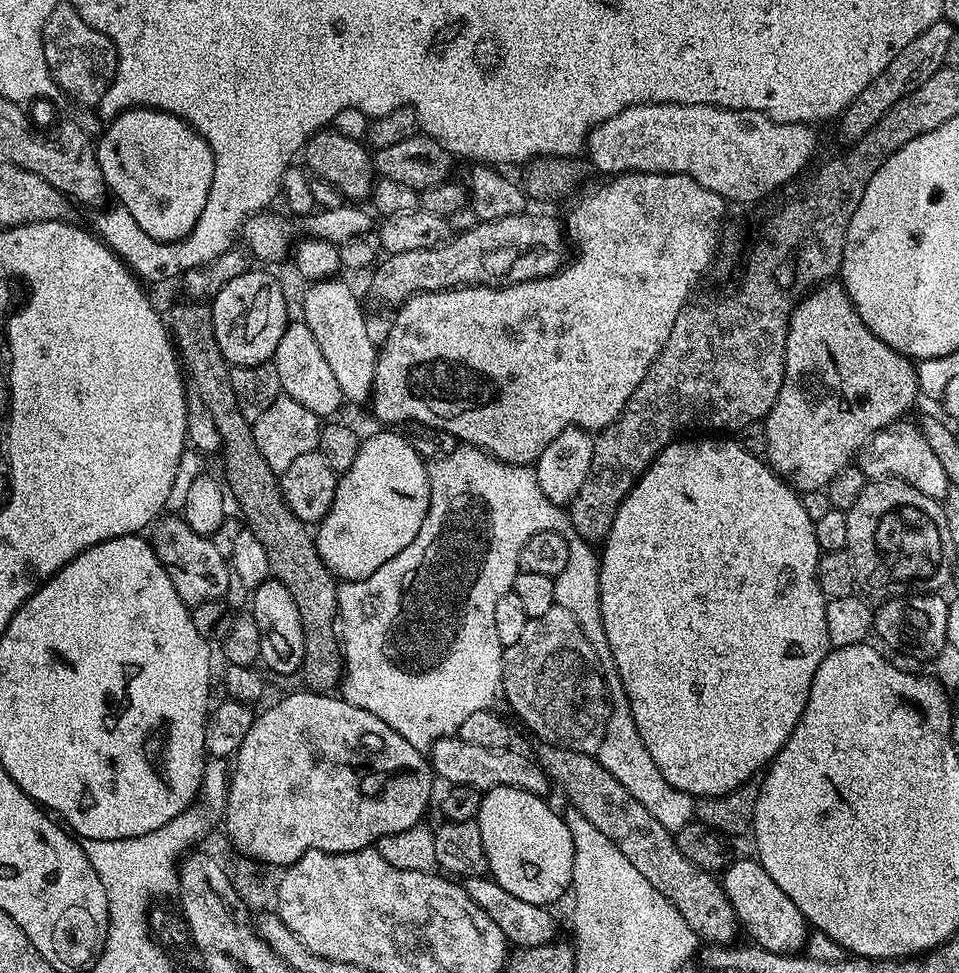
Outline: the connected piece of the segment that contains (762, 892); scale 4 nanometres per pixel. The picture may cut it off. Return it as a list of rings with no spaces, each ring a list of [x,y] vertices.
[[[763,863],[744,864],[732,876],[730,896],[735,903],[739,927],[752,935],[751,943],[771,952],[796,954],[808,943],[810,925],[801,914],[797,902],[783,891]]]

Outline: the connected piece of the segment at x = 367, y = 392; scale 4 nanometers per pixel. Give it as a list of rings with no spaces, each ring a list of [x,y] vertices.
[[[308,292],[300,300],[300,317],[299,323],[313,340],[314,346],[322,354],[323,361],[326,362],[327,369],[334,374],[334,382],[338,382],[338,388],[344,399],[345,409],[354,408],[360,410],[371,403],[372,400],[372,362],[373,362],[373,345],[368,345],[368,336],[363,332],[361,321],[352,317],[351,311],[345,309],[341,297],[332,292]]]

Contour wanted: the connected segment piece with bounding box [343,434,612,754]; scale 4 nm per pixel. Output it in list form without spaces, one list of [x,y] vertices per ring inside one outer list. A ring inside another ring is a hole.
[[[463,434],[449,435],[439,447],[425,451],[422,459],[426,474],[426,506],[422,510],[422,518],[418,522],[414,534],[410,534],[410,538],[406,538],[406,542],[402,542],[402,546],[398,546],[398,550],[394,550],[386,558],[382,558],[382,562],[378,562],[378,566],[374,566],[374,570],[369,576],[347,585],[343,589],[344,596],[348,599],[348,636],[352,639],[352,664],[356,667],[356,689],[350,692],[351,699],[355,700],[358,706],[362,706],[362,710],[374,714],[374,718],[382,718],[382,722],[386,722],[386,726],[390,726],[398,734],[402,734],[402,738],[406,738],[406,742],[410,742],[410,746],[414,746],[421,754],[429,754],[428,752],[432,751],[435,753],[446,741],[457,739],[463,733],[466,718],[470,718],[470,714],[475,708],[481,707],[480,693],[488,688],[484,680],[488,680],[488,676],[492,676],[492,672],[496,672],[496,656],[492,656],[492,608],[496,610],[500,600],[509,595],[518,540],[532,527],[549,528],[564,540],[565,554],[561,565],[550,576],[555,603],[566,606],[566,610],[570,610],[570,614],[574,614],[576,625],[582,630],[586,642],[590,642],[590,646],[594,646],[602,663],[605,666],[612,664],[610,642],[606,642],[606,626],[602,626],[600,562],[597,553],[584,544],[580,536],[576,535],[568,512],[564,508],[563,499],[553,492],[544,490],[544,483],[540,480],[535,459],[529,458],[526,466],[517,466],[517,464],[511,464],[507,458],[499,456],[501,455],[496,448]]]

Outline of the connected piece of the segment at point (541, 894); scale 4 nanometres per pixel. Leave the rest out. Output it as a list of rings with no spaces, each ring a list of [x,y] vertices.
[[[517,788],[491,789],[480,808],[478,819],[491,875],[504,890],[528,903],[553,906],[574,888],[572,829],[556,810]]]

